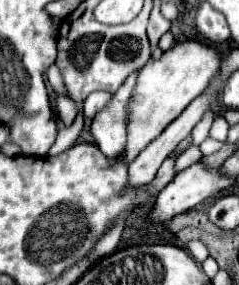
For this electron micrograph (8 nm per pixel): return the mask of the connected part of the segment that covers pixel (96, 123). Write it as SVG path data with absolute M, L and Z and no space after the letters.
M137 72L129 74L129 78L123 82L123 86L117 90L113 100L109 102L109 106L103 108L93 118L93 124L91 124L91 134L99 150L111 160L119 160L125 154L127 126L123 118L127 118L127 102L135 90L137 76L139 76Z

